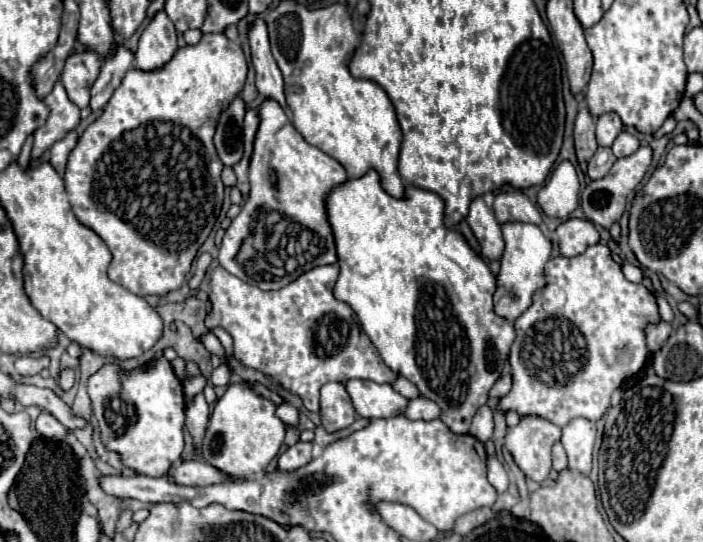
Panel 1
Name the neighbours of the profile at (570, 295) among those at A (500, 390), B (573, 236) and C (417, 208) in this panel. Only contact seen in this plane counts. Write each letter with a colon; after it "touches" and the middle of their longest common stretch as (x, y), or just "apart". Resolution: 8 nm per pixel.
A: touches (511, 385)
B: touches (582, 252)
C: touches (511, 344)

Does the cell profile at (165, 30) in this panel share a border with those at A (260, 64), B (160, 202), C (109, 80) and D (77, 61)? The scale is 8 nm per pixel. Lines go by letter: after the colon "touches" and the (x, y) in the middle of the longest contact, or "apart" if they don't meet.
A: apart
B: touches (156, 68)
C: touches (134, 60)
D: apart

